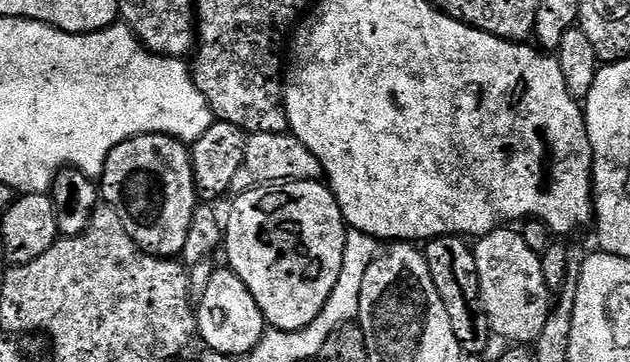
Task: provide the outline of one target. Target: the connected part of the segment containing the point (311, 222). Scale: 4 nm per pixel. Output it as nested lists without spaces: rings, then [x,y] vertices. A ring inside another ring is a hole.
[[[318,179],[259,185],[233,199],[230,218],[224,221],[224,250],[230,260],[227,261],[229,268],[242,280],[244,287],[248,287],[252,299],[256,299],[260,311],[266,316],[267,326],[288,333],[308,327],[320,315],[340,275],[348,229],[338,210],[338,200]]]

